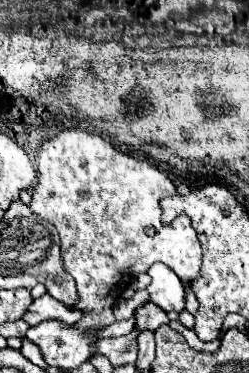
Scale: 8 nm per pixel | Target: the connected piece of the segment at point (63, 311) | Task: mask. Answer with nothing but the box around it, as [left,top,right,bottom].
[23,294,81,326]

